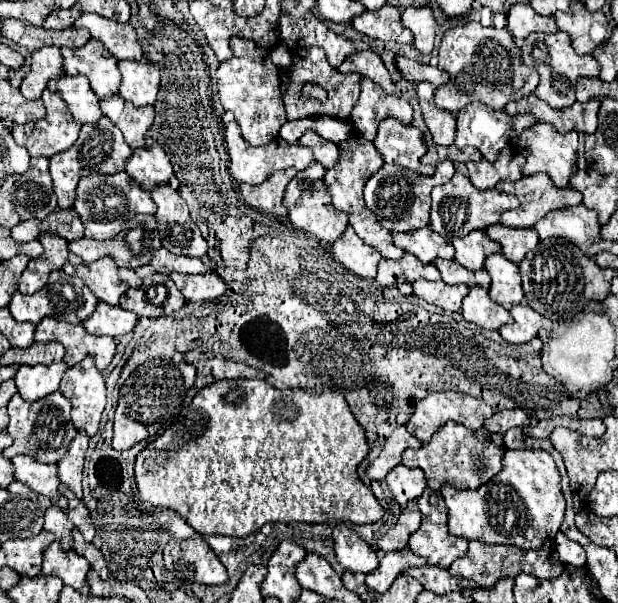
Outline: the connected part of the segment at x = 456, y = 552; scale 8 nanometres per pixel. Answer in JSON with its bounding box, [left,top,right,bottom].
[409,488,467,568]

